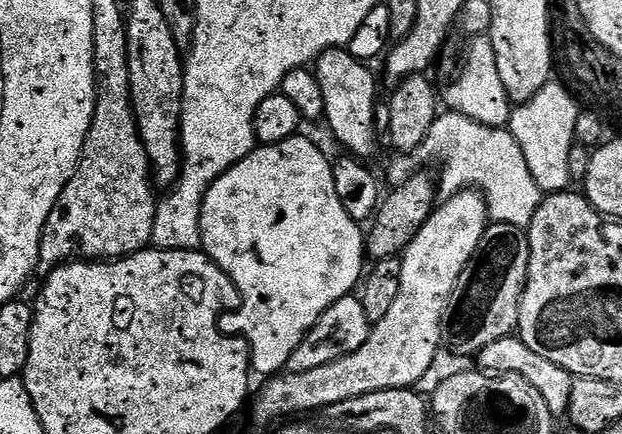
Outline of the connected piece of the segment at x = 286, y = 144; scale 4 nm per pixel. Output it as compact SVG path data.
M296 134L279 141L277 144L261 144L253 149L247 158L243 158L235 166L225 171L207 190L203 210L201 211L201 248L206 256L218 264L231 278L231 282L239 290L241 295L241 307L239 315L242 316L240 331L243 339L249 344L249 362L254 373L261 378L276 376L288 369L291 354L303 342L305 335L319 322L323 310L327 310L339 298L350 295L362 283L363 273L367 263L367 236L362 225L343 210L343 202L339 202L339 194L335 194L335 178L333 177L333 165L330 157L325 157L304 134Z

